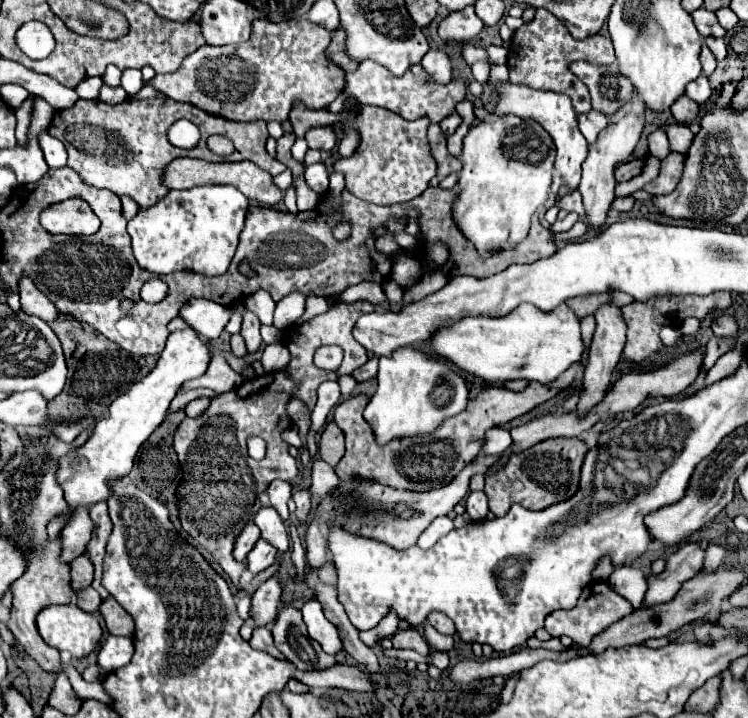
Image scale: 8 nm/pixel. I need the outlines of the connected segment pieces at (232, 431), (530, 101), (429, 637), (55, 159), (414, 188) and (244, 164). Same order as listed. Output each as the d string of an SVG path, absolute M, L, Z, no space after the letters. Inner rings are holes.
M362 301L350 305L334 303L328 313L298 325L294 335L284 331L282 341L292 355L286 369L266 377L256 377L238 389L222 393L202 415L196 419L186 417L174 433L174 451L178 461L186 463L186 473L190 475L190 481L186 481L186 497L178 501L182 529L188 531L214 557L236 587L240 585L240 575L246 565L238 563L232 557L232 551L236 537L242 533L242 523L246 527L252 517L252 509L260 509L258 493L264 493L268 483L274 479L290 481L298 473L296 459L288 453L290 445L282 439L282 431L294 425L294 419L286 411L288 401L300 399L306 409L312 411L316 405L316 389L322 381L338 381L340 375L352 375L368 361L366 349L352 337L352 327L360 315L372 311L374 307ZM322 345L340 345L344 349L344 361L338 371L324 371L312 363L314 351ZM254 435L262 437L268 445L262 461L252 459L246 449L248 437Z
M506 83L500 91L500 101L498 101L498 107L496 107L496 115L506 115L506 113L534 119L552 135L552 141L554 141L556 151L558 151L554 167L560 173L564 185L568 189L576 189L578 183L580 183L580 165L588 155L588 143L586 143L586 139L582 139L582 133L578 129L578 121L576 121L576 113L574 113L570 97L562 95L562 93L536 91L536 89L530 89L526 85Z
M424 623L424 639L426 639L428 647L430 647L434 653L436 653L436 651L450 651L450 649L454 647L454 637L438 633L430 623Z
M42 131L38 135L38 145L40 145L40 149L42 149L44 157L46 157L46 163L50 167L64 167L66 165L66 149L64 149L64 145L58 139L54 139L48 131Z
M346 97L338 129L342 137L346 137L348 129L354 129L360 137L356 151L350 157L334 163L334 171L346 177L346 191L374 205L404 203L418 197L428 187L428 181L436 175L436 163L430 155L426 139L428 125L430 119L426 117L406 121L388 109L352 103L352 99Z
M178 157L174 159L166 171L164 171L166 187L170 189L192 189L198 185L234 185L240 189L248 199L254 199L266 207L272 207L284 199L284 191L272 183L272 175L262 171L256 163L250 161L238 161L238 163L208 163L202 159L192 157Z

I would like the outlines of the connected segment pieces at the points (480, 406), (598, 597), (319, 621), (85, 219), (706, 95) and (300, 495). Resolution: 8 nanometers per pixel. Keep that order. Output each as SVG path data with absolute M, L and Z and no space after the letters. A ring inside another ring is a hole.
M574 363L568 371L564 371L562 377L554 379L552 383L544 385L544 383L532 381L520 393L508 391L502 387L490 387L490 389L482 391L476 399L472 399L462 413L446 419L440 425L440 429L434 431L432 435L414 435L410 439L392 441L386 447L376 445L374 433L362 417L368 397L364 397L364 395L350 397L350 399L342 401L334 411L334 423L346 435L346 453L344 453L342 461L336 465L336 475L340 479L352 479L358 475L364 479L374 479L374 481L394 487L394 489L406 489L406 491L438 489L438 487L450 483L464 469L464 465L468 465L480 453L480 445L482 445L486 429L504 425L508 421L532 411L536 405L552 399L554 395L558 395L562 389L566 389L574 381L574 377L580 369L582 369L582 365Z
M594 581L586 593L578 599L576 607L570 609L570 611L552 611L548 617L546 617L546 631L552 635L552 637L562 637L562 635L568 635L574 643L578 645L590 645L590 639L598 633L602 633L608 625L612 625L614 621L622 619L624 615L632 613L634 607L630 605L628 599L624 599L622 595L618 595L606 581Z
M316 599L306 601L300 611L302 611L302 619L308 627L310 637L314 637L326 653L336 655L336 651L342 649L342 643L338 637L338 627L326 619L320 601L316 601Z
M66 199L46 207L40 215L40 223L50 233L76 236L93 235L101 225L98 217L82 199Z
M700 75L700 77L694 79L692 83L688 83L686 95L688 95L690 99L694 99L698 105L704 105L704 103L710 99L710 95L712 95L712 87L710 87L708 77Z
M298 487L294 491L294 503L296 503L296 515L300 521L306 521L308 513L310 513L310 489L306 487Z

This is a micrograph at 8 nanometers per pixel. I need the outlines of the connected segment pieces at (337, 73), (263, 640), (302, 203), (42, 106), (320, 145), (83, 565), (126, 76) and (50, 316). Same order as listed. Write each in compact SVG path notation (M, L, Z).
M256 19L252 23L252 35L246 43L240 45L224 45L212 47L202 45L192 55L188 55L182 67L168 75L156 75L146 85L162 91L174 101L186 101L196 105L202 111L212 115L220 115L230 121L246 123L246 121L288 121L290 111L296 103L306 105L308 109L324 109L328 107L344 89L344 71L326 59L324 51L330 43L330 31L310 23L308 19L290 19L282 23L272 23L266 19Z
M256 627L254 633L252 633L252 639L250 639L250 645L252 645L254 649L258 649L258 651L270 653L270 655L276 657L276 659L286 659L286 657L282 657L282 653L274 647L274 643L272 643L272 633L270 633L268 627Z
M300 177L298 181L296 181L296 193L298 193L298 209L300 211L310 211L310 209L314 209L316 207L316 203L318 203L318 193L314 193L308 185L306 185L306 181Z
M36 99L34 103L34 113L32 113L32 123L30 127L48 127L52 119L52 105L48 105L44 99Z
M312 127L306 133L306 141L310 149L330 151L336 145L336 133L332 131L332 127Z
M80 555L76 557L72 563L70 563L70 577L72 577L72 597L78 595L78 591L86 589L90 583L92 583L92 563L88 563L90 559L86 555Z
M130 69L130 71L122 71L122 87L126 89L128 95L140 91L144 85L144 79L142 79L142 73L138 69Z
M28 277L20 281L20 303L28 315L34 315L44 323L52 323L54 319L58 319L56 307L34 287L34 283Z

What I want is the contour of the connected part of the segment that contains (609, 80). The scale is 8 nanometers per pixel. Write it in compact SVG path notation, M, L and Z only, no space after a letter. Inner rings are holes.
M576 61L570 65L570 69L578 75L580 81L588 85L592 107L604 113L606 117L622 109L622 105L626 105L634 95L634 87L630 85L630 81L624 79L612 67L600 67L586 61Z

